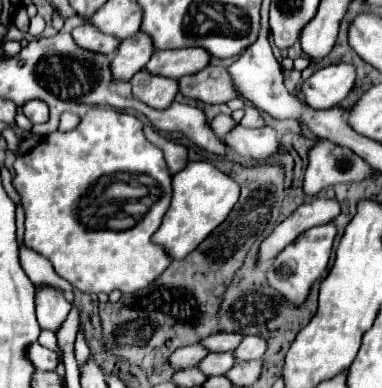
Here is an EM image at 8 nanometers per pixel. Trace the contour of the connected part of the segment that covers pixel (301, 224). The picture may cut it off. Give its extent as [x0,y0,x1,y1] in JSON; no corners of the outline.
[258,198,340,264]

